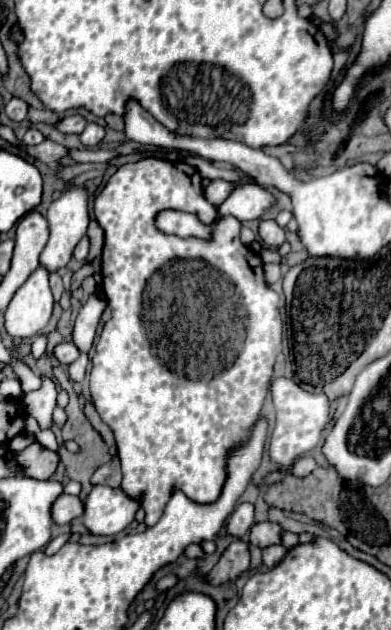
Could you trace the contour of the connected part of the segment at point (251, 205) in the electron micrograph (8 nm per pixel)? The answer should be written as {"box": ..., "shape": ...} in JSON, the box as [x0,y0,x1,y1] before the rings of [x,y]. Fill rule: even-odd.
{"box":[217,179,277,223],"shape":[[[239,179],[233,185],[235,187],[229,193],[229,197],[217,207],[219,217],[231,215],[237,221],[245,223],[245,221],[261,219],[277,203],[277,199],[255,179],[249,179],[249,181]]]}

